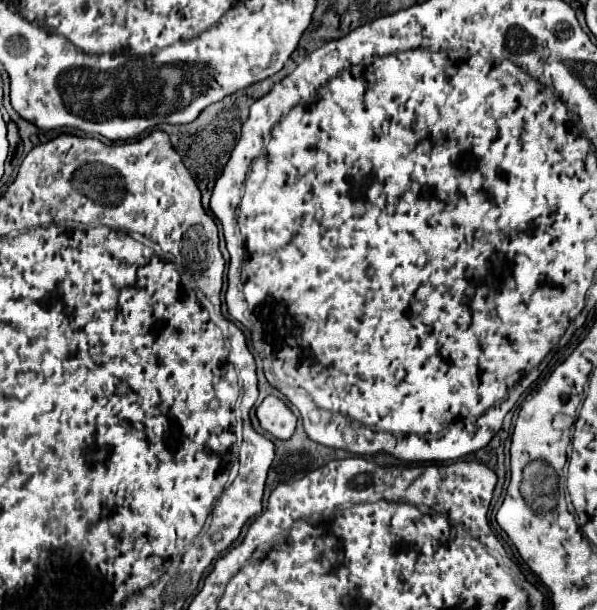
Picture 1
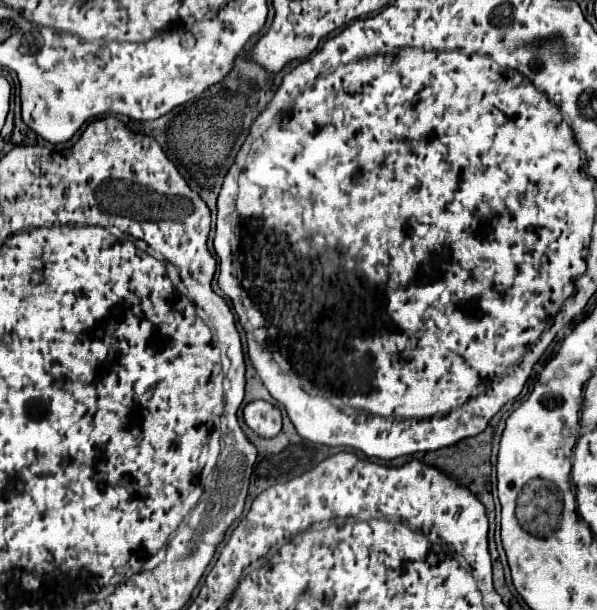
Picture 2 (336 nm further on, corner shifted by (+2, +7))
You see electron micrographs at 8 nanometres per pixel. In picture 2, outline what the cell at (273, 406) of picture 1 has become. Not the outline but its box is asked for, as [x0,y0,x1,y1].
[243,401,281,437]

